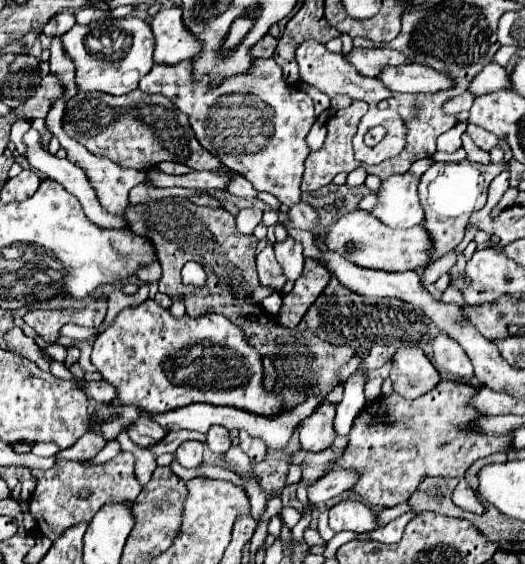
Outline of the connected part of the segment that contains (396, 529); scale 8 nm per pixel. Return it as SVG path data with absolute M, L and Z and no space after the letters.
M407 512L391 521L385 527L365 533L370 539L386 544L397 543L400 541L407 523L417 514Z

